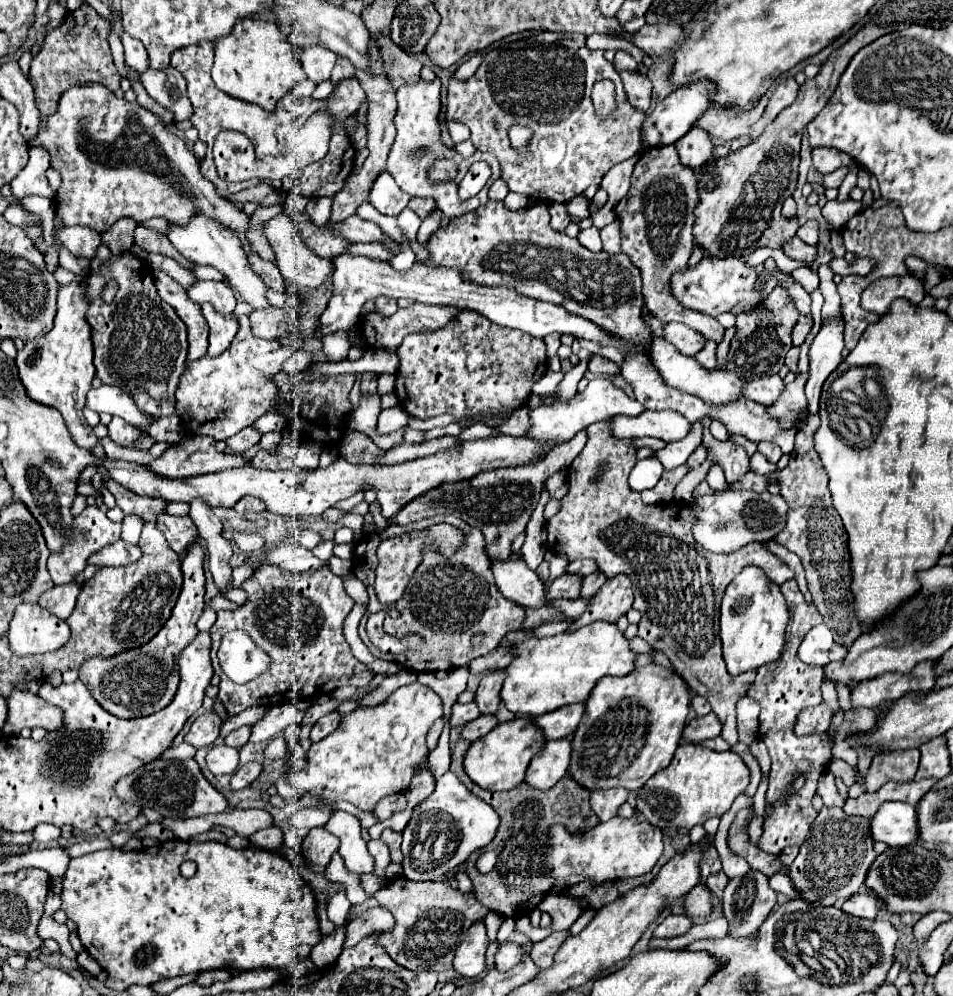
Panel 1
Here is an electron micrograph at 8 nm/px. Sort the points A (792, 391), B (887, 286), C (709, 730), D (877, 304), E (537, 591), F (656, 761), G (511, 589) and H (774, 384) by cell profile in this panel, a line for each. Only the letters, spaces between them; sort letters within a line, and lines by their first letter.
A
B D
C
E G
F
H

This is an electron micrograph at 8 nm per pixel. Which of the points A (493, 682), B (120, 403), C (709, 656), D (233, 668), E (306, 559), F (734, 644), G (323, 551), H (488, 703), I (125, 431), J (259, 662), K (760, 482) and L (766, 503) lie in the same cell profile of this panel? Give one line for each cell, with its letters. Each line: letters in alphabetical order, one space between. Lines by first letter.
A H
B
C
D J
E
F
G
I
K
L

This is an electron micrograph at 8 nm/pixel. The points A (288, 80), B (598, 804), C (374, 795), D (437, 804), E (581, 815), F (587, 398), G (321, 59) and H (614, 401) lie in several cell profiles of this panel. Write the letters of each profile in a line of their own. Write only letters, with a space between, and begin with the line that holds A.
A
B
C
D
E
F H
G

